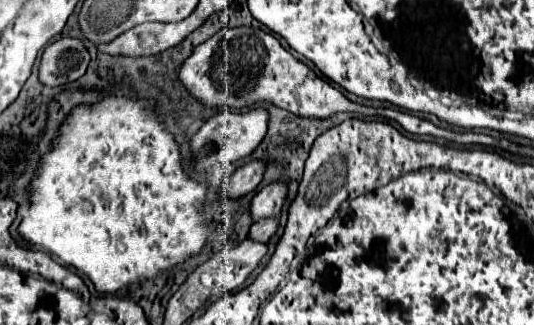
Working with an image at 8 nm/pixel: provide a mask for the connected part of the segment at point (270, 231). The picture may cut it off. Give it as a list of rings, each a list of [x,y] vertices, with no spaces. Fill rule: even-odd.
[[[260,219],[250,227],[250,237],[258,241],[268,241],[278,231],[278,219]]]

